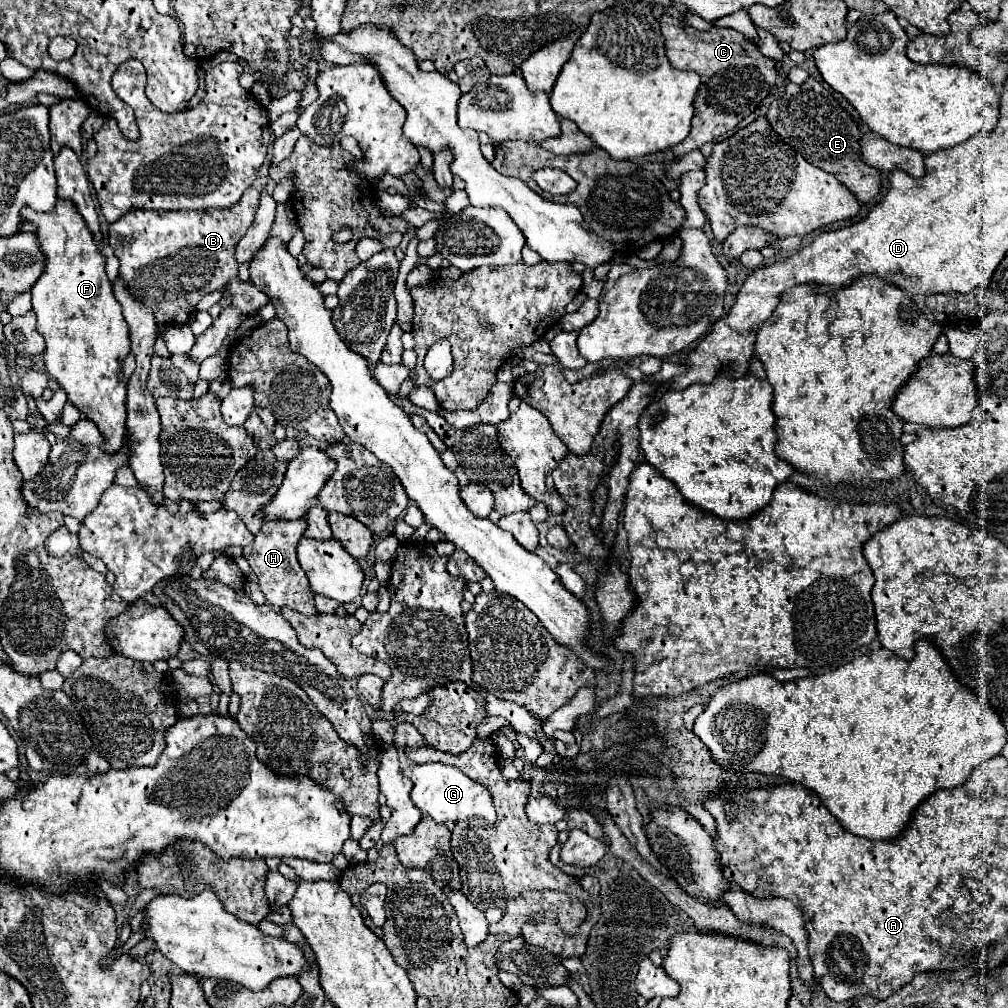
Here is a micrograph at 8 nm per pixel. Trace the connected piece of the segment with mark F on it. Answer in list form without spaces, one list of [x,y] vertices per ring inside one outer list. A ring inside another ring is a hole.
[[[58,201],[58,207],[52,213],[22,211],[22,215],[36,225],[36,237],[46,255],[46,271],[32,287],[32,307],[38,315],[36,329],[46,339],[46,371],[64,389],[68,401],[100,429],[104,437],[102,451],[118,453],[126,431],[126,379],[122,375],[122,361],[130,353],[130,339],[122,309],[118,307],[112,285],[104,273],[104,257],[90,237],[90,231],[86,231],[86,223],[82,223],[82,217],[70,207],[70,203]]]

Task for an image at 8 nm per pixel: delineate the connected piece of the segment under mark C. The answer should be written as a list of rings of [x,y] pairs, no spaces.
[[[668,13],[660,17],[660,27],[666,37],[666,53],[672,67],[696,71],[702,77],[702,87],[696,97],[692,131],[682,143],[672,147],[674,155],[680,159],[690,151],[700,149],[704,143],[728,135],[744,117],[754,113],[776,83],[778,71],[774,69],[772,59],[764,57],[752,41],[734,29],[698,31]]]

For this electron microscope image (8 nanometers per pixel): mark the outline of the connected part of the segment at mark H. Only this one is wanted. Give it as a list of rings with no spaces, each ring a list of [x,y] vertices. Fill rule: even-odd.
[[[304,517],[296,521],[266,519],[258,535],[254,537],[254,541],[244,549],[244,559],[250,563],[252,571],[258,575],[258,583],[268,605],[290,607],[302,615],[316,615],[314,593],[310,591],[306,573],[302,571],[296,557],[296,547],[300,539],[304,537],[306,529],[308,529],[308,523]]]

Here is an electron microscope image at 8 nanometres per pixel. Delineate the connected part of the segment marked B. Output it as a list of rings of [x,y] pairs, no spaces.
[[[250,187],[244,191],[234,207],[208,209],[208,211],[132,211],[122,219],[114,221],[108,229],[108,243],[120,261],[120,277],[126,279],[130,293],[154,311],[154,317],[162,325],[184,325],[190,319],[194,305],[208,293],[226,286],[224,299],[240,307],[244,315],[254,315],[268,303],[252,281],[241,281],[238,277],[238,263],[234,259],[234,249],[246,229],[252,225],[258,209],[260,193]]]

